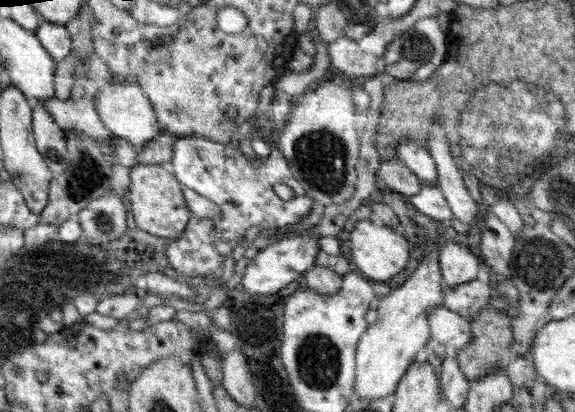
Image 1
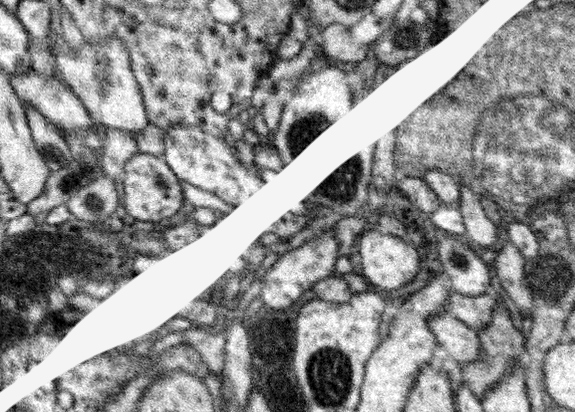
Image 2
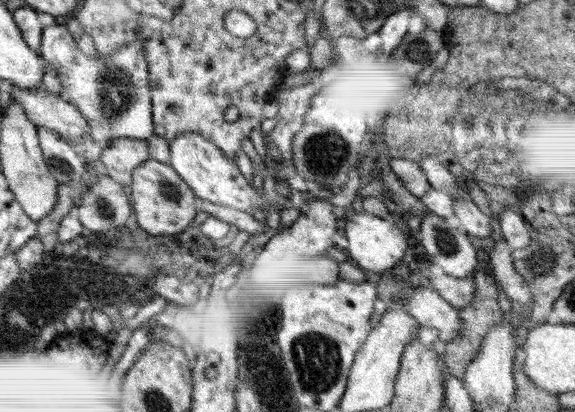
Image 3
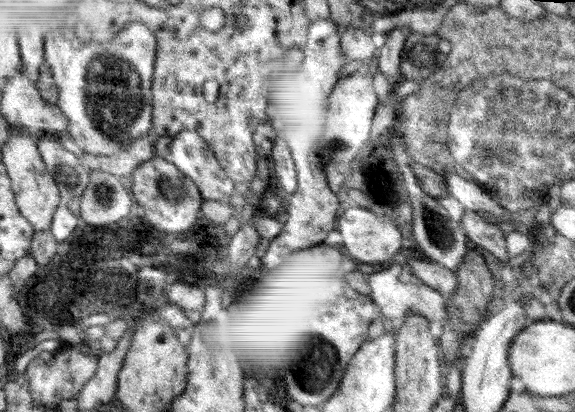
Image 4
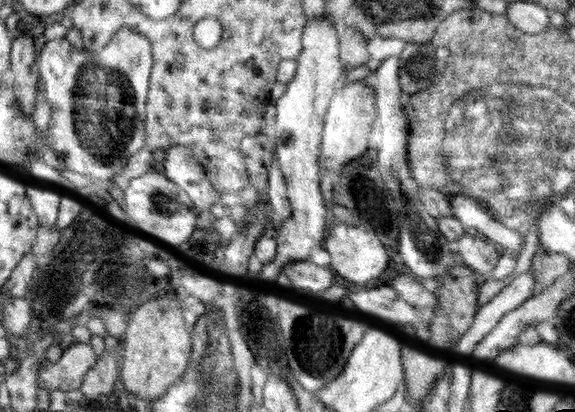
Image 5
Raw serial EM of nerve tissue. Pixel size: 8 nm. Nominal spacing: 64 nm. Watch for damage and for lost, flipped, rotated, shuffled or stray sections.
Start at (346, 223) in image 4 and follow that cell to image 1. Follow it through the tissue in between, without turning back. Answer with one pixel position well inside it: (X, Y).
(379, 253)

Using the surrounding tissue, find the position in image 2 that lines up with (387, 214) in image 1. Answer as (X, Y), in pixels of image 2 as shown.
(399, 229)

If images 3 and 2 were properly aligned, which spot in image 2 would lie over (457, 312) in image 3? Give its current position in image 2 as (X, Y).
(470, 328)

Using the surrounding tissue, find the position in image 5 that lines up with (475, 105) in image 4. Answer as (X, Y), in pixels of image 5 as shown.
(471, 114)

